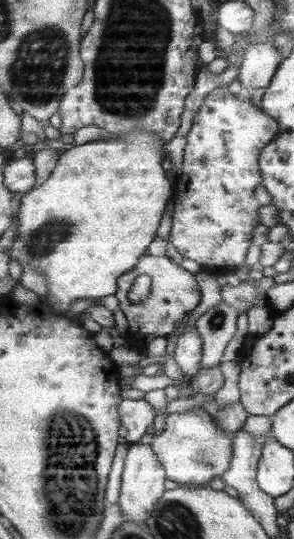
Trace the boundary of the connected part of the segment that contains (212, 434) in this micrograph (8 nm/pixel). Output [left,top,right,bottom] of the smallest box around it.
[152,407,235,487]

